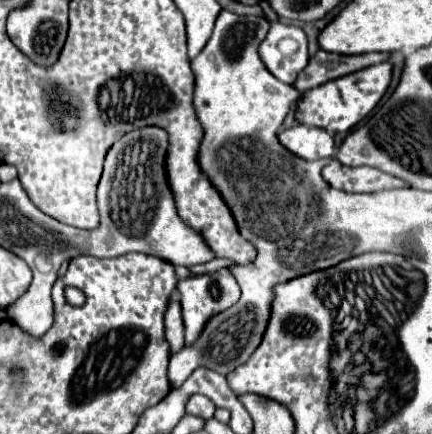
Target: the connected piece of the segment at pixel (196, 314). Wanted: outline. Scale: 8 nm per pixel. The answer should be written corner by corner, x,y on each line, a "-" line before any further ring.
225,267
225,269
219,269
219,271
215,271
215,273
189,275
189,277
185,277
185,279
179,279
177,291
179,291
179,295
181,295
183,321
185,321
185,343
187,343
187,345
191,345
191,343
199,337
199,333
201,333
203,327
205,327
205,323
207,323
213,315
217,315
217,313
229,309
231,305
235,305
235,303
239,301
239,295
241,295
239,285
237,285
237,279
231,275
231,269
227,269
227,267

